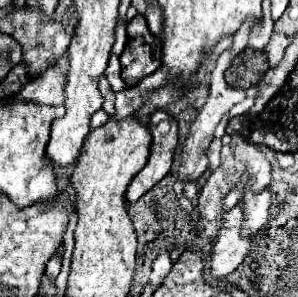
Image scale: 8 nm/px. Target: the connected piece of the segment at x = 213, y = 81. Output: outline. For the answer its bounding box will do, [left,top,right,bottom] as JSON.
[178,71,246,181]

